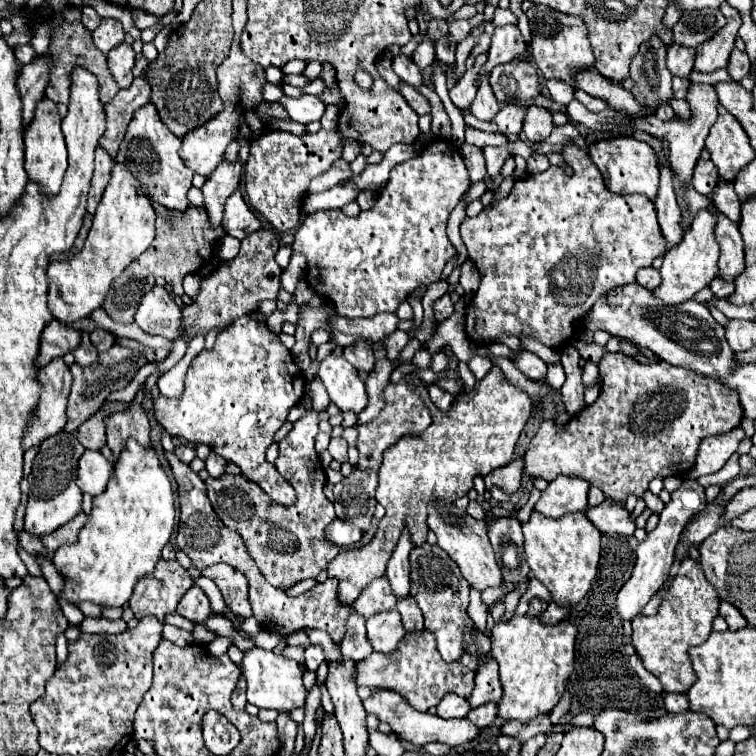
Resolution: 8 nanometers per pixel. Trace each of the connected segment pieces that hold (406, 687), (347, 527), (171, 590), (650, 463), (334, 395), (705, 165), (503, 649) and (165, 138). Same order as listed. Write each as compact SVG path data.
M428 630L420 632L420 636L406 636L394 654L372 652L366 660L354 666L354 680L358 686L396 690L410 702L412 708L420 712L436 706L448 692L456 692L458 696L468 698L474 688L474 672L464 664L444 662L436 648L436 640Z
M334 520L326 532L324 532L326 540L336 544L338 548L354 548L354 544L362 538L362 532L358 528L352 528L352 524L344 524L340 520Z
M160 560L152 576L136 586L136 592L130 600L130 610L138 620L152 614L164 622L166 614L176 610L180 596L184 596L192 584L194 580L190 578L188 570L178 564L178 560Z
M614 352L604 354L598 368L604 382L600 396L592 406L586 406L578 416L572 416L562 430L554 430L552 420L542 422L524 454L528 476L544 478L548 482L560 474L582 478L592 486L598 486L606 498L624 504L628 494L642 496L656 476L688 478L696 464L700 442L708 436L730 432L744 418L736 392L712 380L704 380L704 376L696 376L694 372L684 372L684 368L676 368L668 362L658 360L656 364L640 364L632 356Z
M330 352L320 362L318 378L324 382L330 400L340 410L352 410L358 414L366 406L366 386L360 380L356 368L348 360L344 360L344 356Z
M698 160L694 174L692 174L692 186L700 192L700 194L710 194L712 188L716 186L718 180L718 172L716 166L710 160Z
M514 616L492 628L490 654L500 664L500 682L504 690L498 702L500 718L528 722L540 714L548 714L556 706L574 670L574 638L576 628L568 620L548 626L532 616Z
M146 104L146 108L140 108L140 112L136 112L136 116L132 118L132 124L124 134L124 140L120 142L114 162L126 166L126 170L132 172L132 176L140 182L140 192L150 196L150 200L170 210L184 210L188 208L186 192L192 188L194 172L184 164L178 150L180 138L168 132L166 124L158 116L156 106Z

